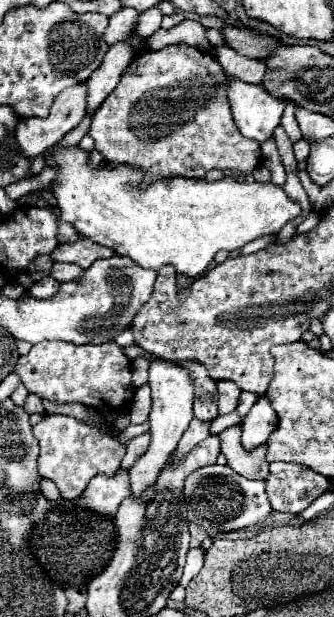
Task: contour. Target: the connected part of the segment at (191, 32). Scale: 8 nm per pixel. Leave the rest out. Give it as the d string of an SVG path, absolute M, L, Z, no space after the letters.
M183 20L181 24L177 24L171 30L163 30L161 28L157 34L153 34L149 38L149 42L151 42L151 50L161 50L167 44L179 44L179 42L195 46L201 52L209 52L211 50L209 42L205 38L205 28L199 22L195 22L195 20Z

